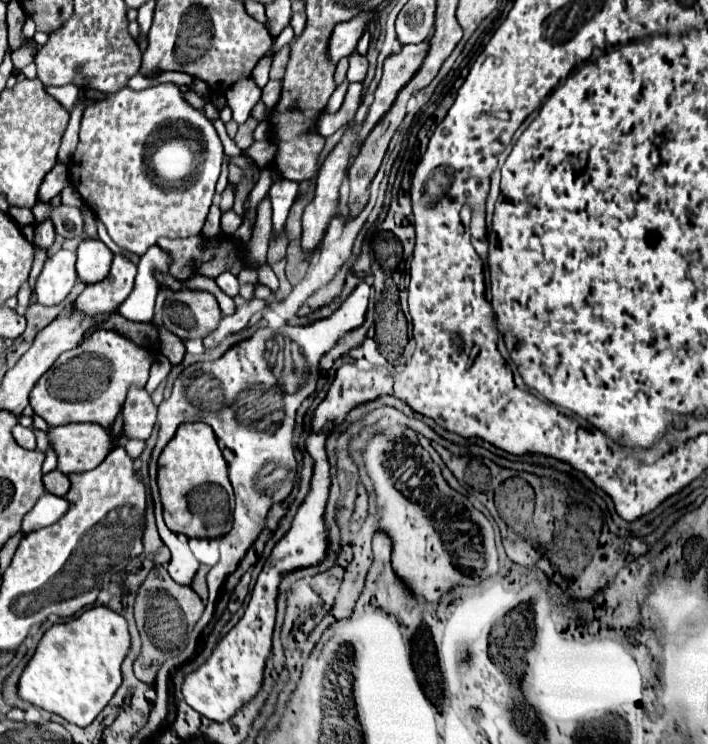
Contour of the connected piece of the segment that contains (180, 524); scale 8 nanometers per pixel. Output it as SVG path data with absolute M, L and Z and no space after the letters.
M193 422L177 428L157 460L157 484L169 530L183 532L189 538L217 538L229 530L235 508L233 488L227 478L227 462L211 426Z

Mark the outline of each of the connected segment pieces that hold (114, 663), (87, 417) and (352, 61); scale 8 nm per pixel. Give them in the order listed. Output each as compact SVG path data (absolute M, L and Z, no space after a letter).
M91 606L81 616L51 626L27 662L17 694L21 700L53 712L75 726L89 726L121 686L121 662L129 650L127 622L105 606Z
M95 330L77 348L65 352L41 376L31 392L33 412L39 414L49 426L89 422L109 430L121 414L129 388L145 388L153 360L155 352L147 346L135 344L131 338L125 338L115 330Z
M349 56L349 70L347 70L347 80L349 82L363 82L367 74L367 58L353 58Z

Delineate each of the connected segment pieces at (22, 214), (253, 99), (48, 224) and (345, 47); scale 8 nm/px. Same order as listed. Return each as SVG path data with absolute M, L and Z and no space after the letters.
M9 208L9 216L17 222L17 224L35 224L35 220L33 220L33 214L29 212L29 210L25 210L25 208Z
M245 78L245 80L235 82L227 90L225 98L227 98L229 108L233 110L233 120L237 124L243 124L249 118L255 104L261 100L261 88L251 78Z
M43 220L41 224L35 226L33 244L37 244L37 246L41 246L41 248L47 250L53 244L53 238L55 238L55 228L53 228L51 220Z
M369 14L365 18L359 16L359 18L353 18L353 20L347 20L335 26L335 30L331 32L329 44L327 44L327 56L333 64L337 64L341 58L349 56L355 50L357 40L367 28L367 22L369 22Z

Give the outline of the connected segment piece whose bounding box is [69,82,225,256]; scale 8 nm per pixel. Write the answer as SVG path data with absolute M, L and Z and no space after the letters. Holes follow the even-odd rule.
M163 82L139 92L125 86L123 90L87 106L81 120L79 146L69 162L69 176L85 204L105 224L111 240L119 248L141 256L157 242L157 238L173 240L201 234L215 196L223 158L223 144L213 122L183 98L177 84ZM175 120L185 120L205 136L205 160L199 164L197 180L185 190L167 190L157 186L149 176L145 158L145 146L149 144L153 130Z

